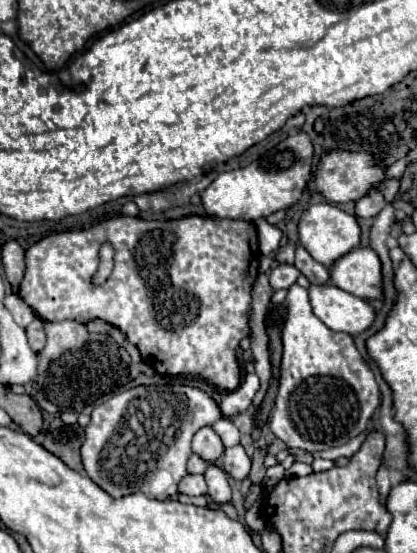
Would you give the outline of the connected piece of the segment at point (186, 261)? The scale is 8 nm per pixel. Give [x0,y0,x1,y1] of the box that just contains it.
[20,216,258,392]

